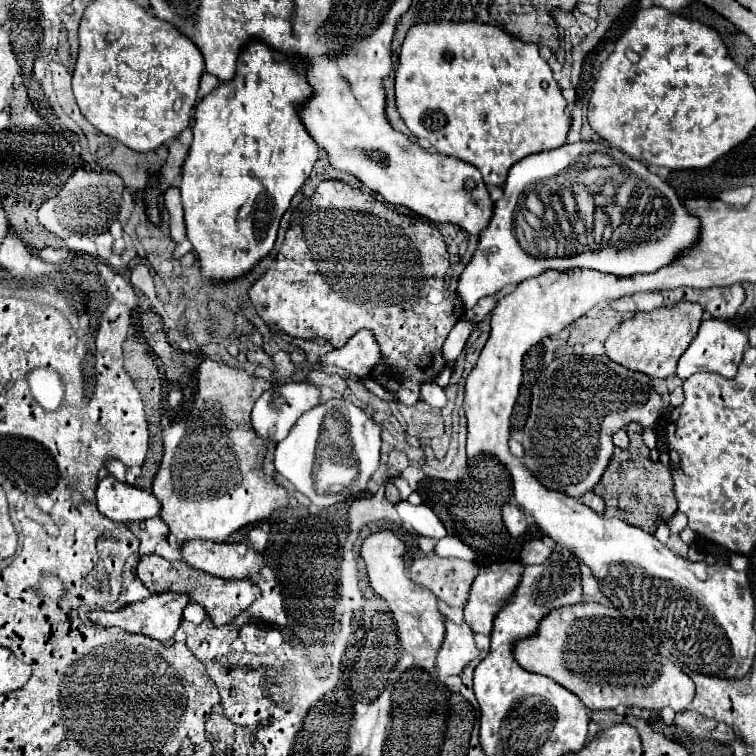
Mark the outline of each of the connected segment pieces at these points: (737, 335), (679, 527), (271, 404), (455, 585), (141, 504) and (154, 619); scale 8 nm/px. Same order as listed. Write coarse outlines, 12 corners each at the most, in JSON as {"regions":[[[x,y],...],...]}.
{"regions":[[[707,319],[681,355],[683,381],[699,371],[735,377],[749,339]],[[681,511],[667,521],[671,533],[687,527],[687,517]],[[307,381],[271,387],[253,405],[257,437],[283,441],[319,405]],[[425,555],[409,579],[451,607],[465,607],[479,567]],[[111,475],[99,481],[97,509],[117,523],[161,511],[151,493]],[[181,593],[151,595],[113,613],[91,611],[93,625],[141,633],[173,645]]]}

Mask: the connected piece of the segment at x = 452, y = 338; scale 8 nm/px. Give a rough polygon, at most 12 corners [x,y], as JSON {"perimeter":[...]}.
{"perimeter":[[459,319],[443,345],[447,363],[463,351],[475,323]]}

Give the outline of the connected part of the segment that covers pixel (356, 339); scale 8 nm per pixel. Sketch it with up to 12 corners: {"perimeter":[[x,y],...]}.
{"perimeter":[[371,329],[355,333],[345,347],[319,359],[321,367],[341,367],[367,377],[381,359]]}

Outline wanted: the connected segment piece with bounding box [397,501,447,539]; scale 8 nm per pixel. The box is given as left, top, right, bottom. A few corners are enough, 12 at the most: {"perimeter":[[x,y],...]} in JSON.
{"perimeter":[[397,505],[405,527],[441,539],[447,529],[427,505]]}

